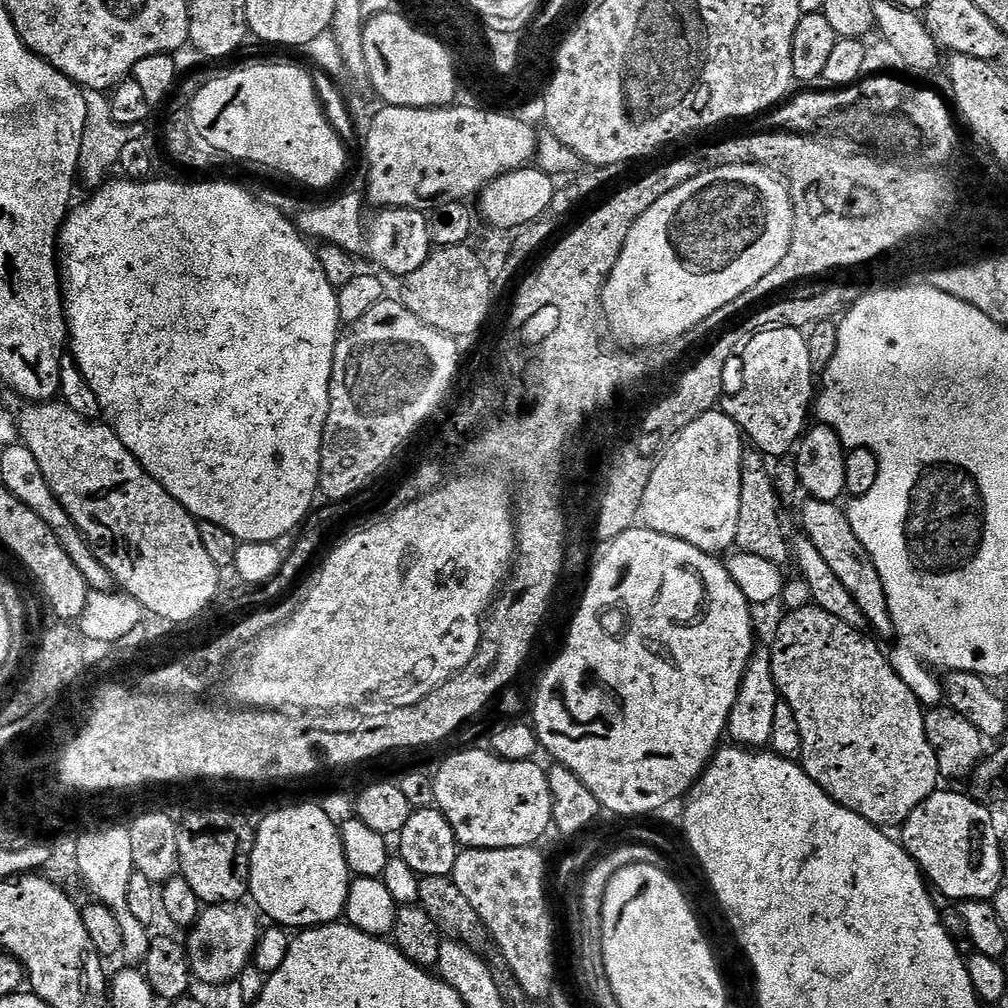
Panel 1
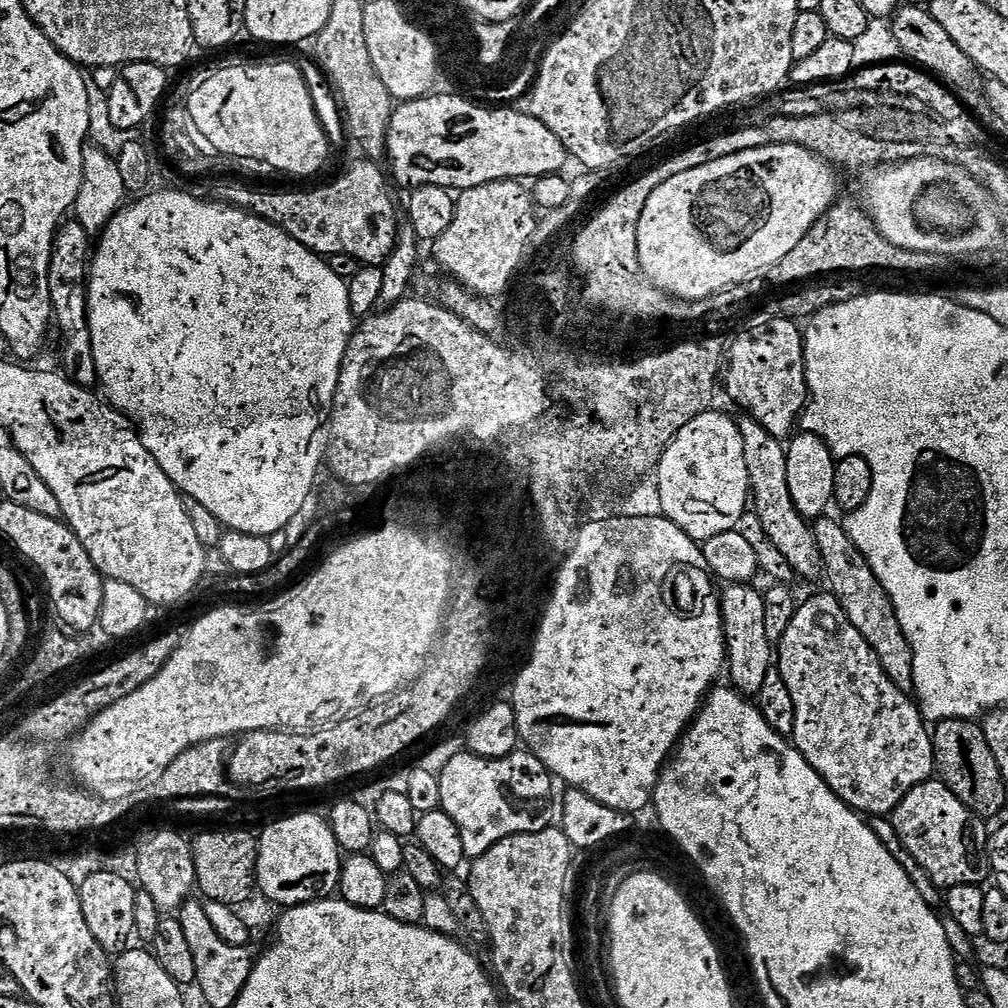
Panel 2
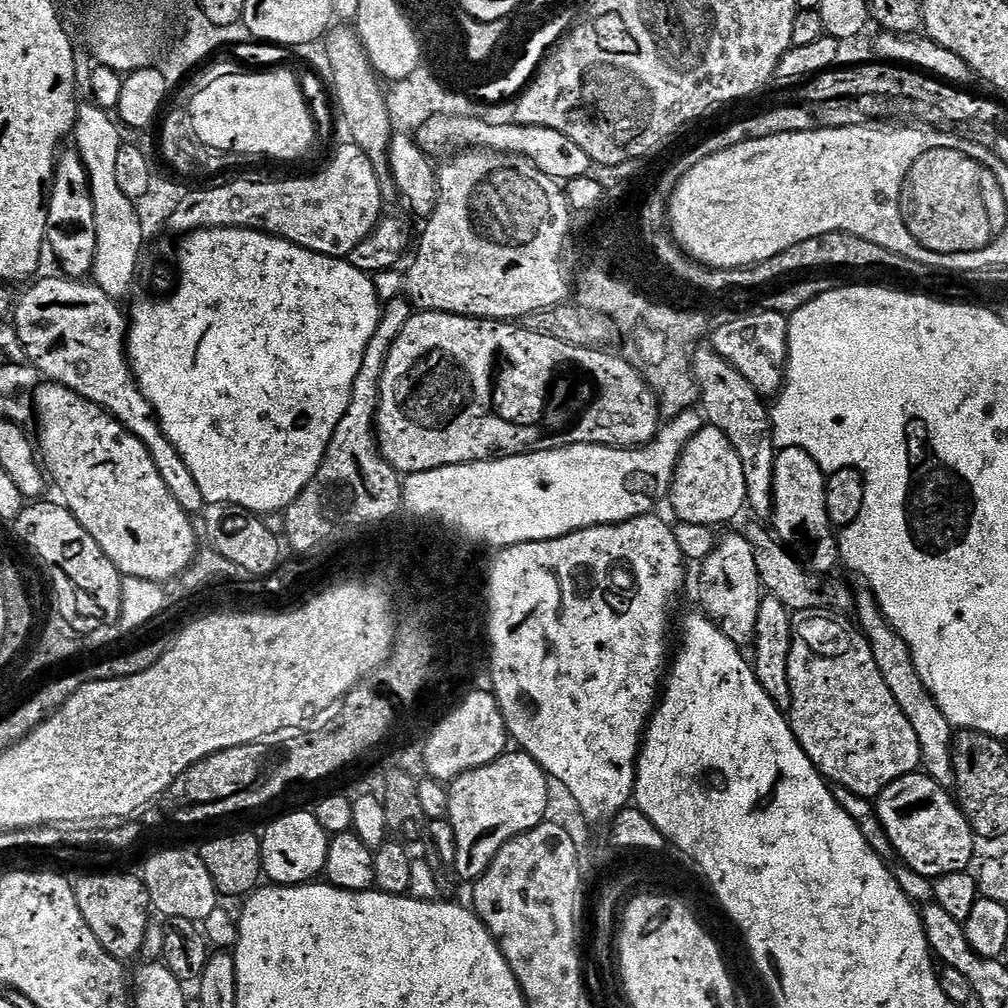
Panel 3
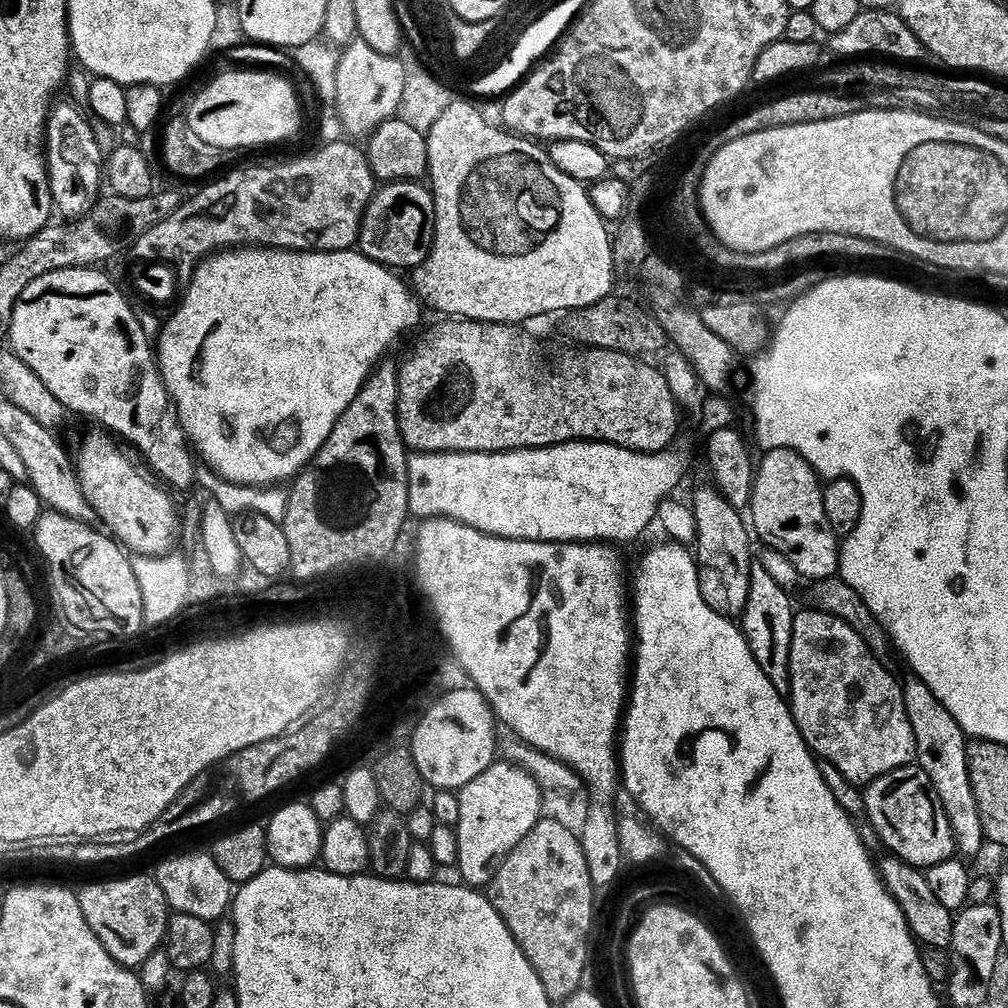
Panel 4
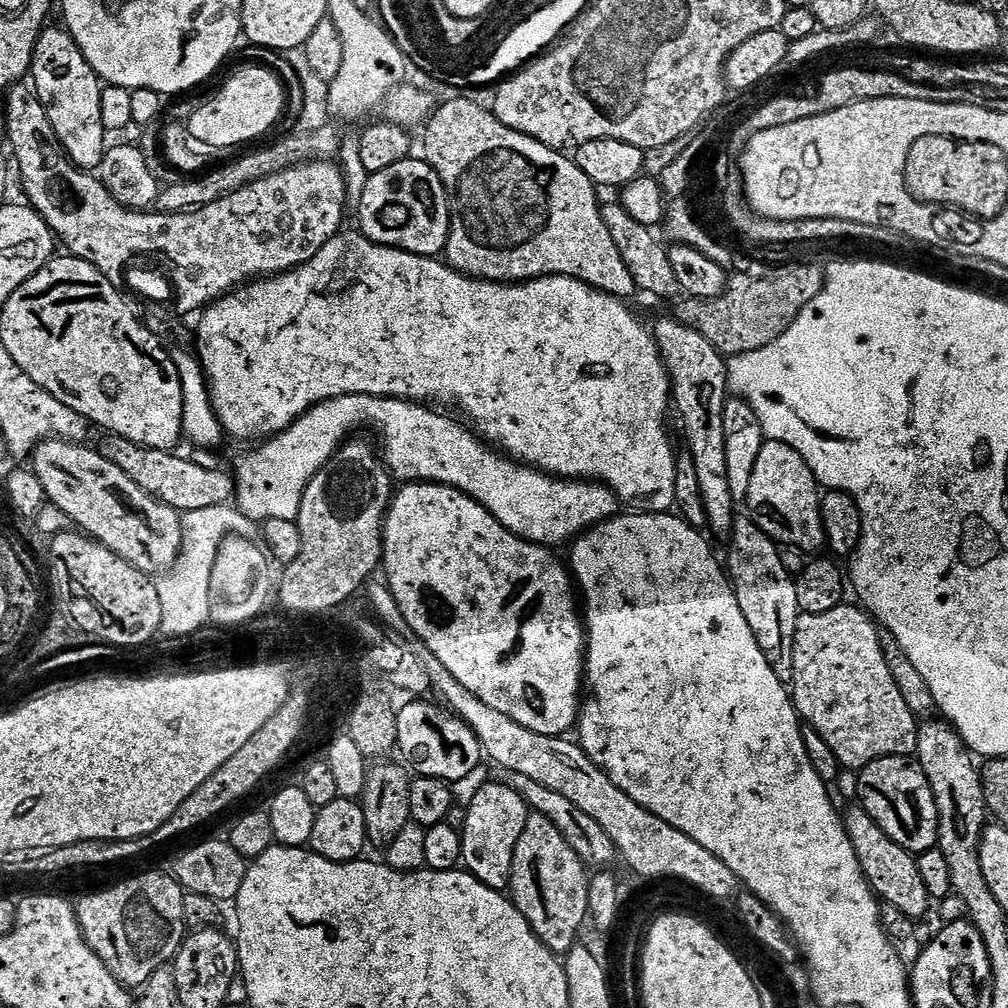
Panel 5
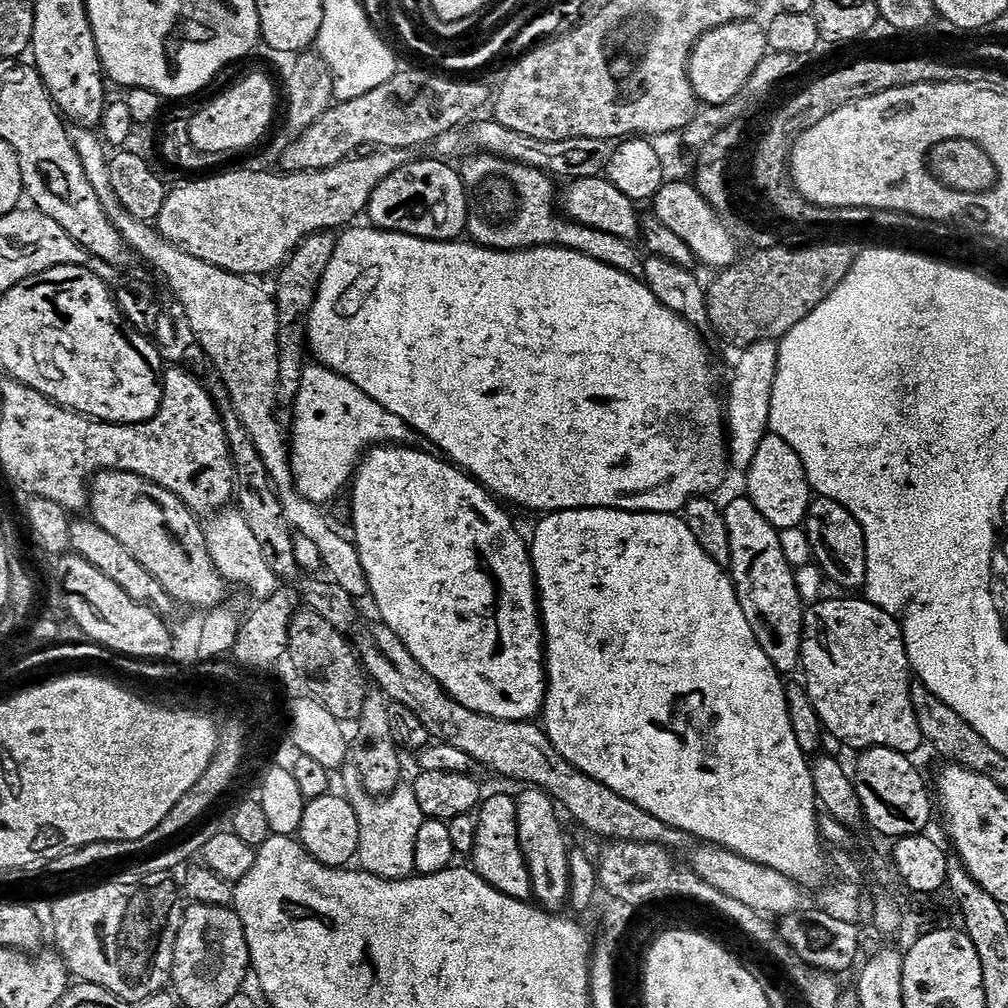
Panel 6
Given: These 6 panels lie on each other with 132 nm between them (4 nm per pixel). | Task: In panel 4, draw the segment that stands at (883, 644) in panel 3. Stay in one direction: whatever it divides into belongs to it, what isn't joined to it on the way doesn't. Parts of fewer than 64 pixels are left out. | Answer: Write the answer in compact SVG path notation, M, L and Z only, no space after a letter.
M909 678L908 681L906 679L903 681L902 687L906 714L910 718L910 726L914 730L916 739L916 760L920 768L926 770L926 774L930 774L930 782L938 794L938 802L942 802L942 810L950 822L952 840L956 843L956 852L964 858L976 856L983 848L986 848L986 841L982 830L982 814L978 810L978 798L974 798L974 786L970 786L969 741L966 739L966 733L960 728L960 723L956 721L954 714L950 714L950 710L946 710L946 706L942 706L942 702L938 702L938 698L934 698L934 690L930 690L930 686L926 686L926 682Z

